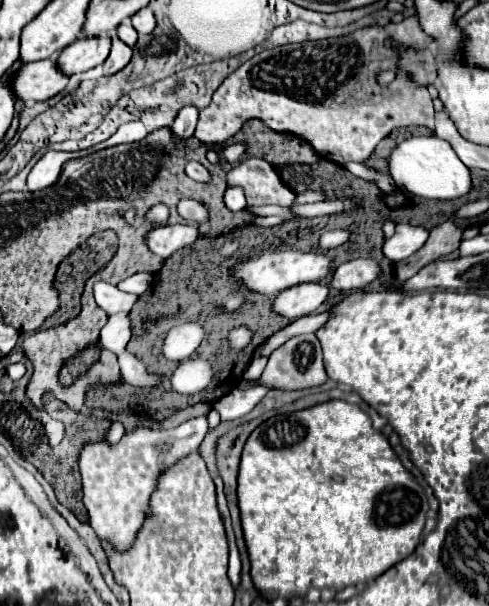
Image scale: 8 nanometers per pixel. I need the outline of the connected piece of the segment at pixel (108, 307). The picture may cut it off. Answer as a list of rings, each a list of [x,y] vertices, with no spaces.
[[[96,283],[94,297],[96,297],[96,303],[108,315],[114,315],[114,313],[120,313],[120,311],[128,313],[138,299],[134,293],[124,293],[116,285],[110,285],[110,283]]]

